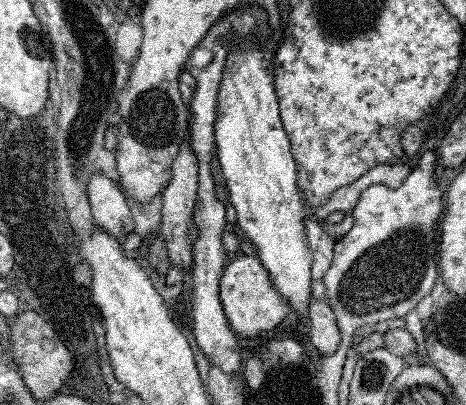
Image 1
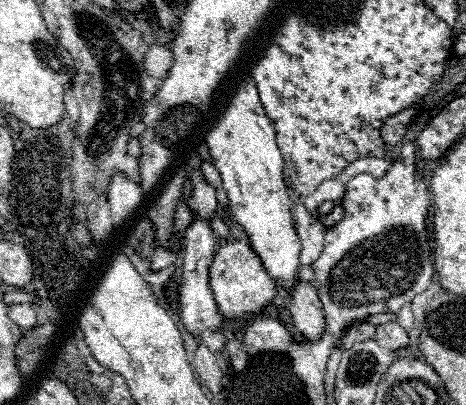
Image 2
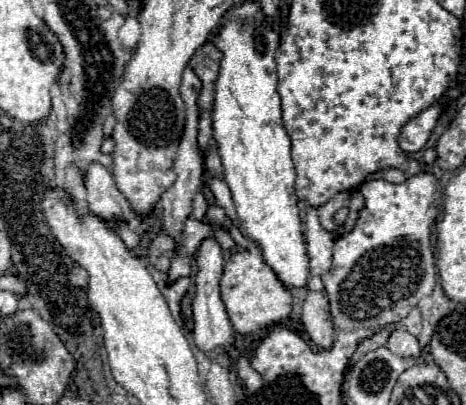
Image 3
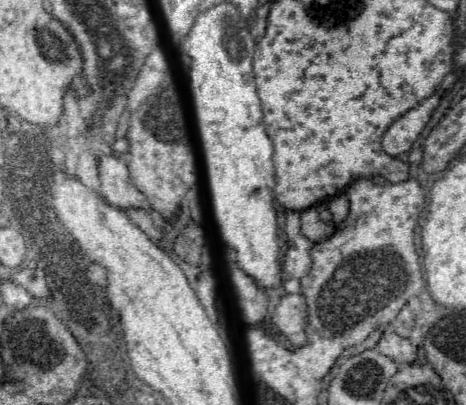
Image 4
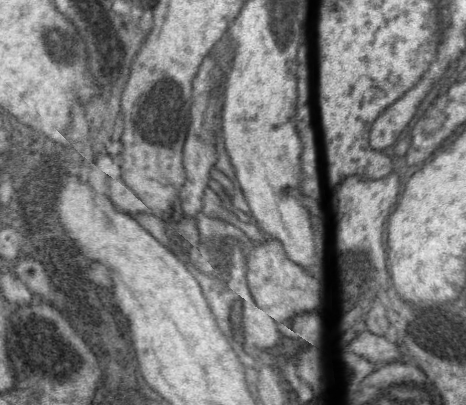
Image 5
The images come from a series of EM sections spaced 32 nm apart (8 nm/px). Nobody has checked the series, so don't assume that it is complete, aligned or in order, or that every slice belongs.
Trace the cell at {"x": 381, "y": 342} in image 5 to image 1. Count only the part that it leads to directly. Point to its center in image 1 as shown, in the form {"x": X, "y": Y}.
{"x": 399, "y": 341}

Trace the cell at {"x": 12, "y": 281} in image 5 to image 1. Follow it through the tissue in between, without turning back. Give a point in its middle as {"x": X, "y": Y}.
{"x": 6, "y": 303}

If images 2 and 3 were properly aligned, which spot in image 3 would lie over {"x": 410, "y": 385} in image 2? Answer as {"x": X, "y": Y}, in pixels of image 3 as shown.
{"x": 420, "y": 391}

